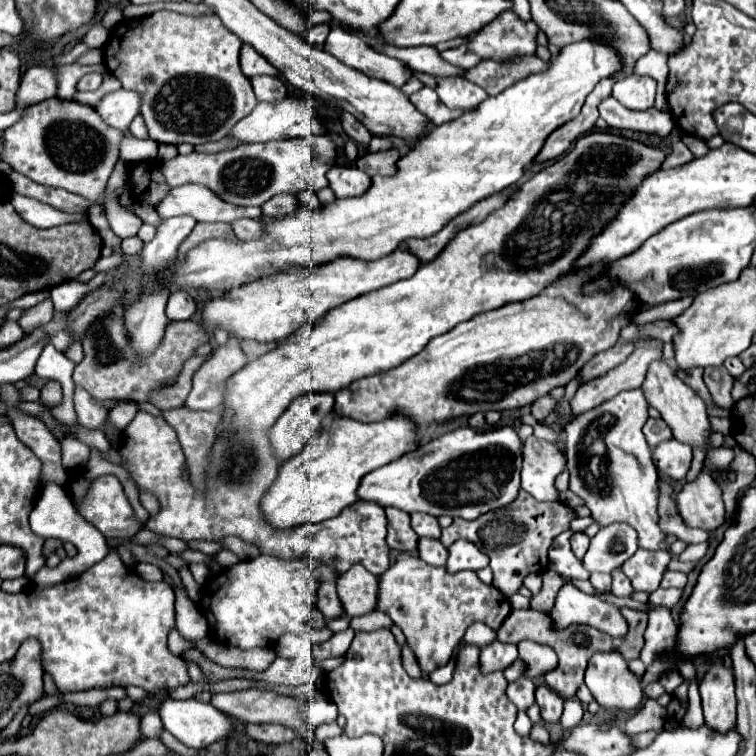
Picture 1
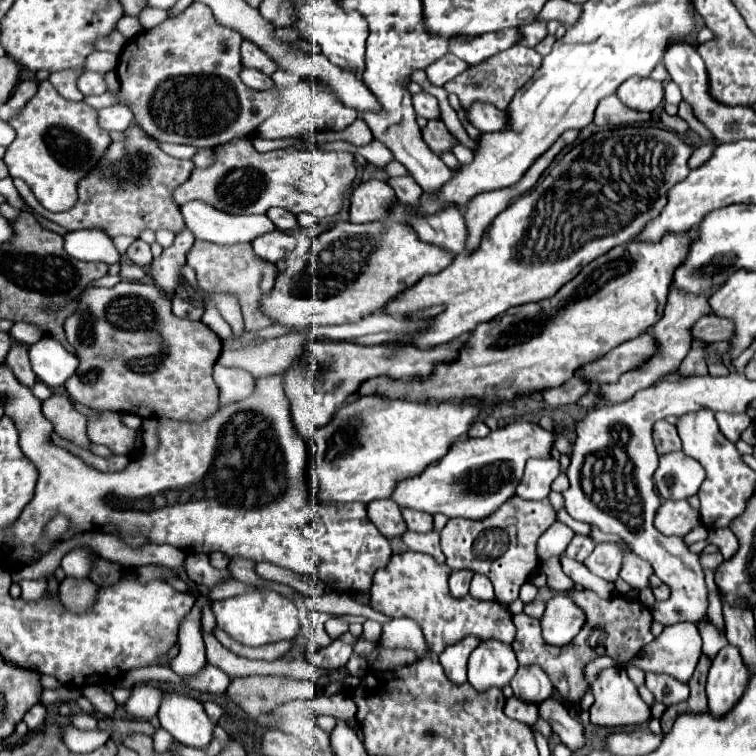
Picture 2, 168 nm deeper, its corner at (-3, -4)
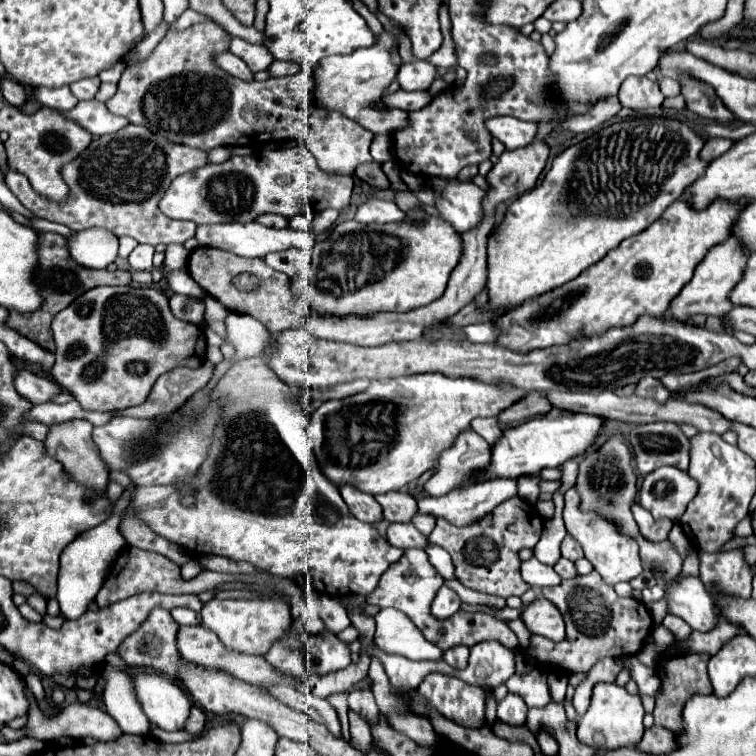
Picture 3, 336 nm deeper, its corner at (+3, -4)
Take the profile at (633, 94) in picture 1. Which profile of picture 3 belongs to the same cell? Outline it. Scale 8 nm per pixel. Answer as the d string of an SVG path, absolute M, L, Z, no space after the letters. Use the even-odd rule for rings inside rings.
M629 76L619 88L619 102L631 110L647 110L661 106L663 94L657 82L651 82L645 76Z

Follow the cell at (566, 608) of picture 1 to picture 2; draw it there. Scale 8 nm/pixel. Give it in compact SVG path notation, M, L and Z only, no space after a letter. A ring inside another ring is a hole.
M557 594L547 602L545 614L541 616L543 638L549 644L567 644L585 622L585 612L573 604L565 594Z

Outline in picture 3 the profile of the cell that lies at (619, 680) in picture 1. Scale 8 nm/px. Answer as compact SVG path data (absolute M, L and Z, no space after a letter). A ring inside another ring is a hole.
M599 682L593 688L593 696L591 696L591 704L589 704L587 712L577 722L577 736L581 738L581 742L593 746L599 752L629 746L629 744L635 744L641 740L643 714L645 714L645 710L641 706L639 696L631 696L623 686L617 686L615 682L611 682L611 684Z

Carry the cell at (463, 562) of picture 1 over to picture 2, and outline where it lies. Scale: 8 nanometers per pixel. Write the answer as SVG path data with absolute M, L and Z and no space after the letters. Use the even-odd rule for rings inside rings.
M459 570L459 572L453 572L451 578L449 578L449 592L451 592L451 596L455 596L455 598L467 596L471 576L473 576L471 570Z

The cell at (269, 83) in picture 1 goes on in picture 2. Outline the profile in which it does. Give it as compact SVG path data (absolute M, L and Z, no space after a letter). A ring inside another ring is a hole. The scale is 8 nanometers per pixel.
M245 66L241 70L241 80L253 90L271 90L275 86L269 76L265 76L263 72L259 72L255 68L245 68Z

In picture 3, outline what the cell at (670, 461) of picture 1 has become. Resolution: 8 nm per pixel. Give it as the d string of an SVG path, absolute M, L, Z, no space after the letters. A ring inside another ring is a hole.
M663 466L645 476L639 492L639 502L655 518L671 518L677 522L687 504L697 496L699 484L685 470Z

